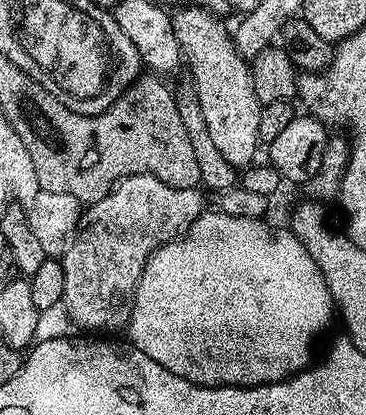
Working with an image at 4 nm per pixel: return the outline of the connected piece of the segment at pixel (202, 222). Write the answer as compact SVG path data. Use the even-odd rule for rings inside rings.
M206 211L196 219L196 223L192 223L192 227L184 236L160 246L148 259L144 275L130 305L129 344L144 351L148 359L156 359L156 363L172 371L172 375L180 375L180 379L188 379L194 385L267 385L284 381L307 368L312 361L310 352L314 349L314 340L317 339L318 332L325 327L326 320L330 317L330 309L332 313L330 292L312 255L308 255L302 238L294 236L289 228L273 229L272 226L265 225L266 223L262 219L240 219L217 211Z

